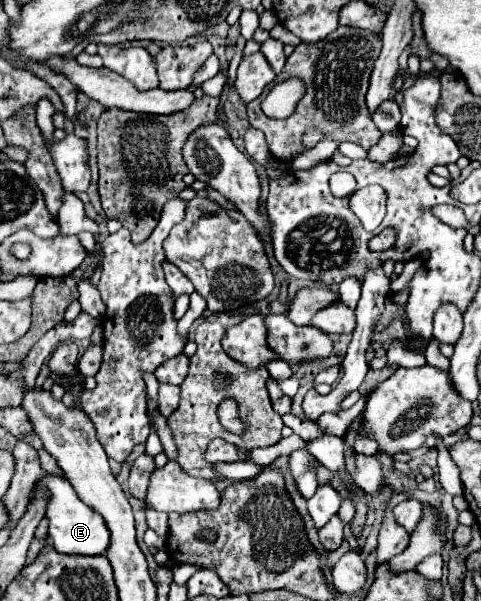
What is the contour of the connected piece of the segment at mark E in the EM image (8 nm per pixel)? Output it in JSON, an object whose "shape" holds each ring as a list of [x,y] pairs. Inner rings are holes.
{"shape":[[[44,475],[36,481],[34,491],[30,495],[30,503],[36,501],[36,495],[40,489],[48,491],[48,503],[46,503],[46,519],[48,519],[48,537],[58,553],[66,555],[100,555],[108,549],[110,543],[110,531],[104,523],[104,519],[94,513],[88,505],[80,501],[80,497],[74,493],[72,485],[56,475]]]}

